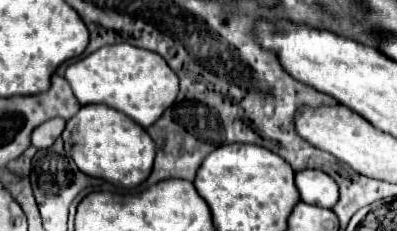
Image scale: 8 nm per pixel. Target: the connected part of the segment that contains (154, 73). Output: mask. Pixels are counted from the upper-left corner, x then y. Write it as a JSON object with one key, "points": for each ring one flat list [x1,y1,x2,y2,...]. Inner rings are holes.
{"points":[[128,43,106,45,92,55,70,63,64,77,80,105,104,103,128,115,144,129,160,119,160,115,174,103,178,93,178,77,168,67,168,63,160,55,132,47]]}

